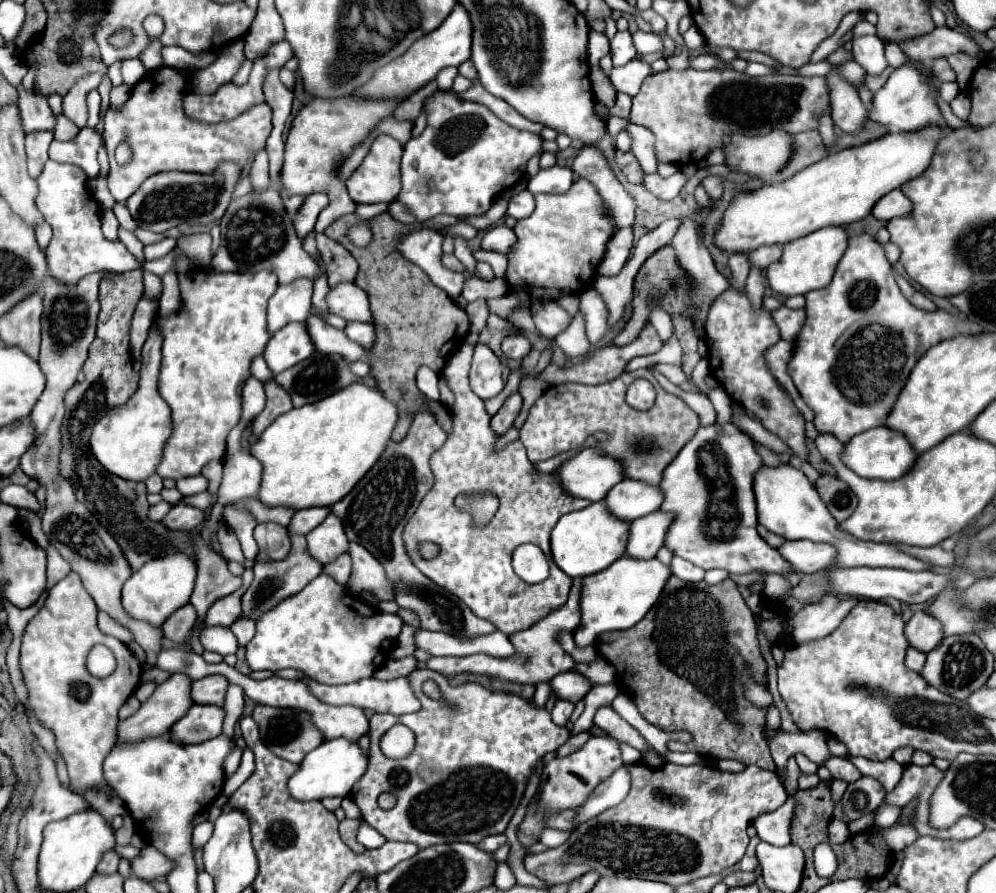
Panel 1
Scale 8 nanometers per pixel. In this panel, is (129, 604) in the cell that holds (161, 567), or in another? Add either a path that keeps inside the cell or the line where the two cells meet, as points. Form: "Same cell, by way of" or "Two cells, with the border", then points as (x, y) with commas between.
Same cell, by way of (138, 583)

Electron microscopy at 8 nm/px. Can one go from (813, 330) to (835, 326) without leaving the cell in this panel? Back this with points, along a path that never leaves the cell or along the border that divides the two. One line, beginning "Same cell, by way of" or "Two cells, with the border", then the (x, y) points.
Same cell, by way of (824, 336)

